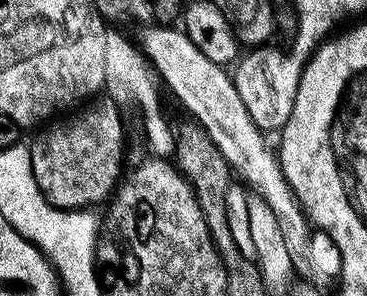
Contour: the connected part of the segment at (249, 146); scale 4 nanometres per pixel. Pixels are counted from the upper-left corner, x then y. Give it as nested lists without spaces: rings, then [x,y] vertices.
[[[153,25],[144,30],[145,36],[139,41],[140,50],[144,54],[144,58],[151,64],[152,70],[161,74],[163,82],[169,86],[169,91],[190,111],[188,113],[197,123],[201,125],[206,134],[209,135],[211,142],[214,143],[229,163],[230,168],[236,174],[241,174],[243,178],[250,179],[253,182],[252,189],[258,196],[265,199],[270,207],[277,207],[277,211],[281,211],[281,215],[289,215],[289,219],[293,219],[293,223],[301,223],[303,219],[297,219],[299,211],[293,211],[298,205],[297,200],[289,203],[289,198],[293,196],[289,189],[289,182],[286,181],[285,175],[281,172],[281,164],[278,156],[271,148],[265,144],[266,136],[261,128],[255,125],[255,121],[251,121],[251,113],[247,113],[247,105],[243,105],[243,101],[237,92],[237,86],[234,85],[230,72],[226,70],[222,64],[211,61],[200,51],[195,44],[189,40],[184,30],[177,29],[172,31],[169,27],[159,27]]]

